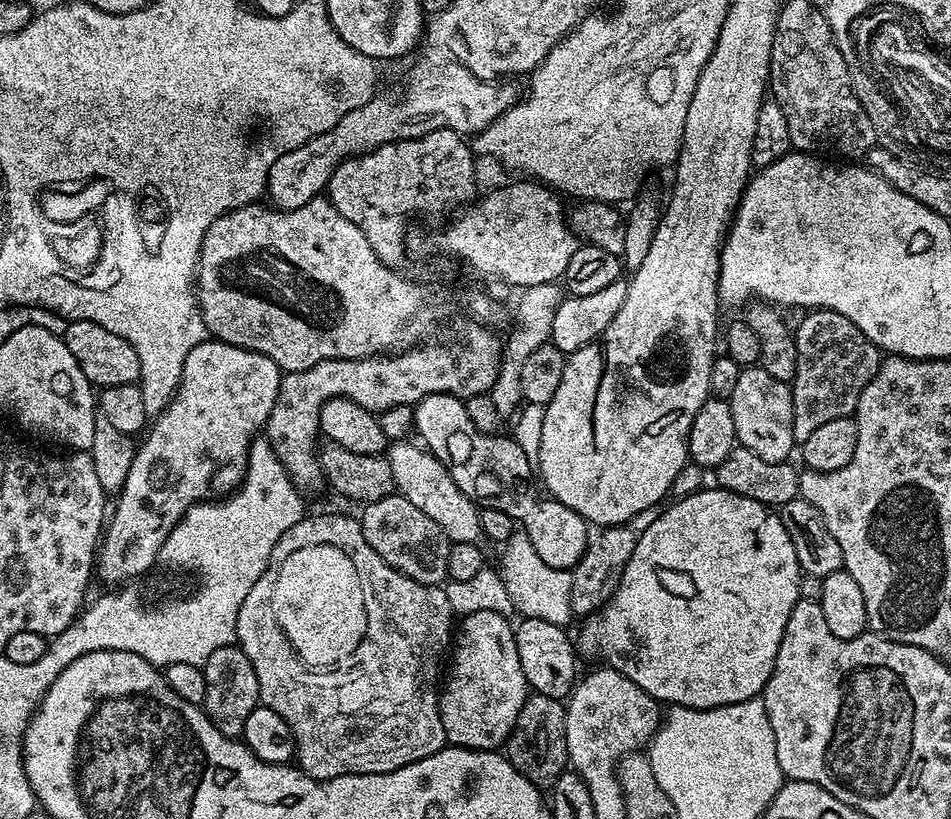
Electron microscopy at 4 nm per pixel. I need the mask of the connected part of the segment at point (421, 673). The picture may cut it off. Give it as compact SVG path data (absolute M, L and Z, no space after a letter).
M308 514L297 524L290 526L290 530L286 530L286 534L278 538L270 554L268 569L262 574L262 578L258 578L258 582L254 582L254 586L250 586L250 594L246 594L246 602L242 602L242 610L238 610L236 623L236 644L245 652L258 676L260 704L274 710L274 714L282 714L286 726L290 726L292 737L296 740L295 763L300 771L315 780L398 770L410 762L418 762L445 747L438 685L442 680L440 663L443 660L445 663L446 653L453 640L454 613L445 589L434 584L414 582L414 578L390 566L368 545L360 529L360 521L355 515L312 516Z

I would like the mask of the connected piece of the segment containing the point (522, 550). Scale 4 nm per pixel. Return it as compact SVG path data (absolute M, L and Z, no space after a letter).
M514 534L509 538L508 543L503 545L504 561L498 564L498 571L504 577L506 590L509 591L510 598L513 600L515 611L524 618L542 618L546 622L567 625L567 620L573 619L572 614L572 573L566 568L555 568L546 566L542 558L538 558L538 550L523 534Z

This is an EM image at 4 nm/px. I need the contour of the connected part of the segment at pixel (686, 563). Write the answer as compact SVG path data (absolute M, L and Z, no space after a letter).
M719 486L711 487L677 499L661 516L651 517L653 520L636 537L634 554L630 554L630 562L626 562L626 570L618 582L616 592L600 611L593 612L583 621L584 629L580 632L580 640L578 636L578 648L583 655L585 652L588 656L601 656L604 659L601 661L607 667L618 670L626 678L630 678L630 682L642 686L646 694L650 694L664 706L699 710L757 699L774 670L778 646L782 646L782 634L786 630L790 610L794 610L800 599L800 563L794 554L794 542L790 542L790 534L786 534L786 526L782 526L779 515L769 505L754 502L754 498L727 492Z

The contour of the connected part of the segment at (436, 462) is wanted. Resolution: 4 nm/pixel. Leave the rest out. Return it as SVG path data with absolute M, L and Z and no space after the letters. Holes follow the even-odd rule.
M396 442L387 449L386 459L390 462L390 474L394 474L395 491L404 496L422 514L427 514L433 522L438 522L449 541L477 543L484 536L480 525L480 508L475 500L466 498L458 488L458 482L450 476L450 470L435 454L419 443ZM393 447L393 448L392 448ZM392 448L392 449L391 449Z

